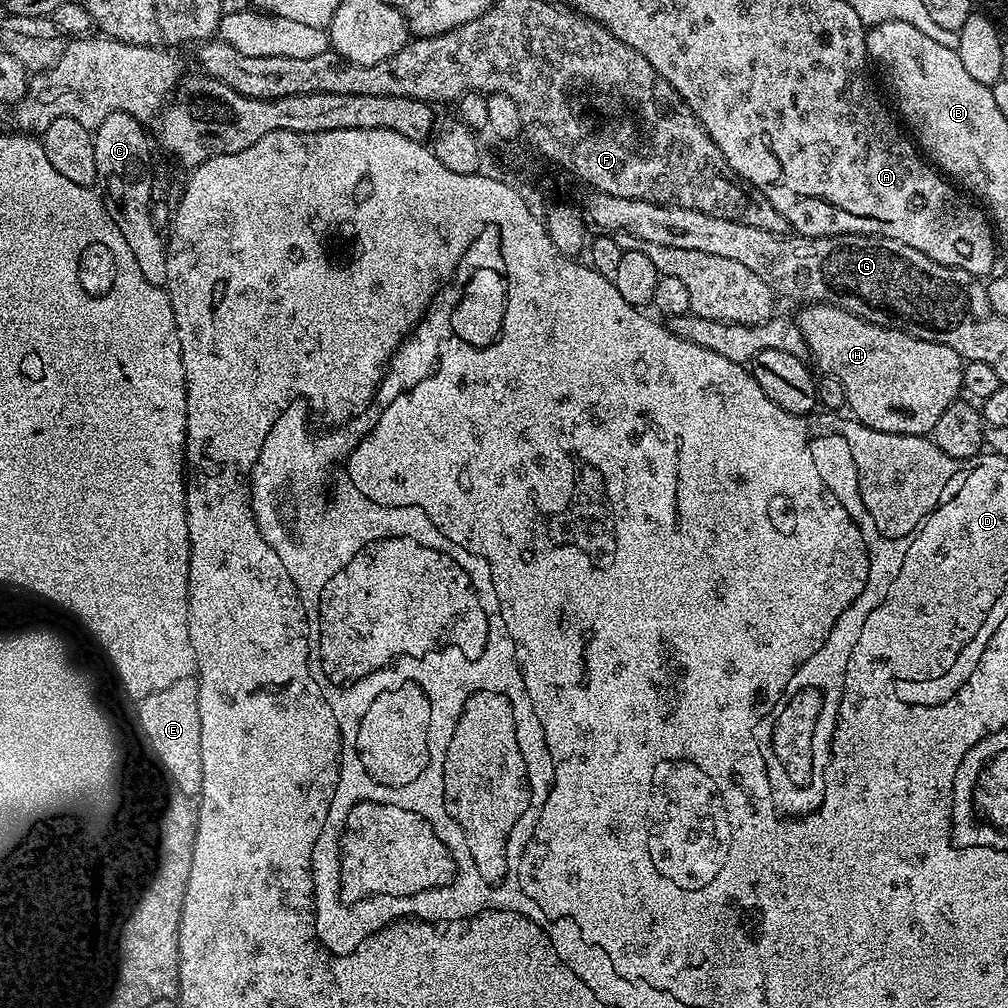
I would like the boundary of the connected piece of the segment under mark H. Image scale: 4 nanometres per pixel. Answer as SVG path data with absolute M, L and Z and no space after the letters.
M819 302L801 307L800 316L798 315L798 323L802 334L805 336L805 344L810 353L810 360L813 365L823 375L833 376L842 384L845 390L845 402L847 411L851 413L860 423L865 424L867 428L873 428L879 432L889 432L890 434L902 434L903 436L922 436L927 437L934 430L934 422L938 422L938 418L942 418L942 413L946 411L946 406L950 406L955 400L961 399L962 393L962 370L966 361L962 359L954 350L950 350L950 346L939 344L938 342L926 342L922 338L912 336L909 332L902 331L901 328L887 328L886 326L878 326L866 322L862 318L858 318L854 314L850 314L846 310L842 310L837 304L821 304Z

